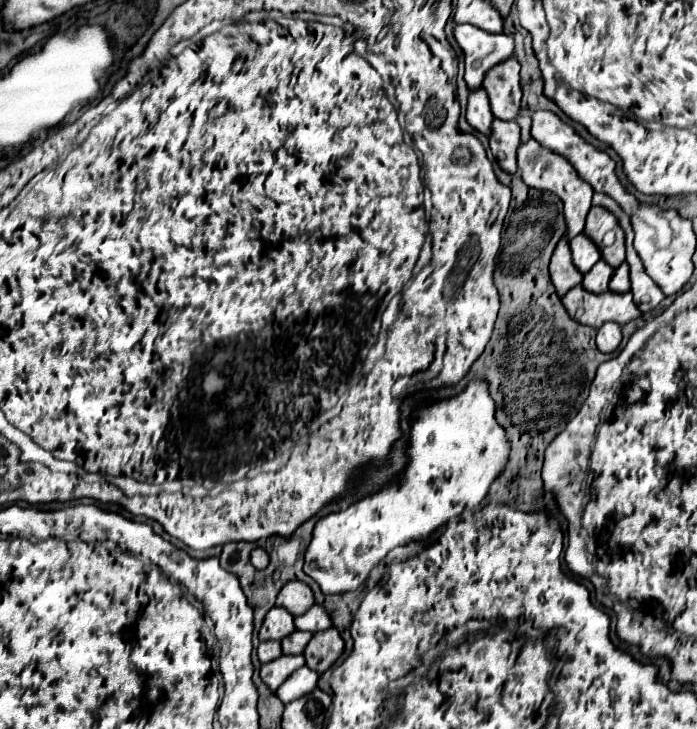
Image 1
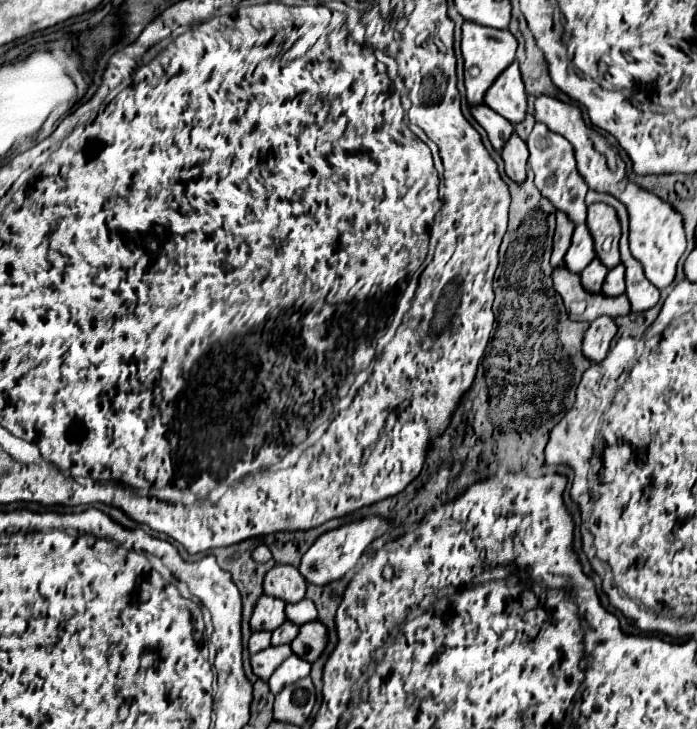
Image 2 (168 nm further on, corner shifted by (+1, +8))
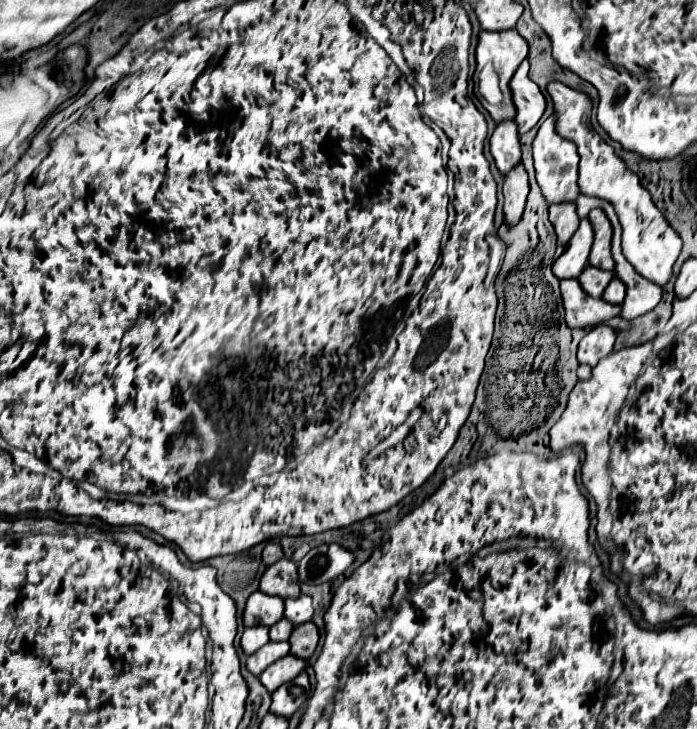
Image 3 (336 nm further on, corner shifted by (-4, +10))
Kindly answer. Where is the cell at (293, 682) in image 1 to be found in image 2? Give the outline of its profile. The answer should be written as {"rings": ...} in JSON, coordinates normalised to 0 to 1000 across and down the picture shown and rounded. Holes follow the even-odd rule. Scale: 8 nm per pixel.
{"rings":[[[420,897],[420,900],[415,900],[415,903],[392,922],[392,927],[389,927],[389,933],[386,933],[383,938],[386,938],[386,944],[389,944],[392,952],[400,952],[409,941],[426,936],[429,930],[440,930],[443,922],[446,922],[446,911],[443,911],[443,908],[435,908],[435,903],[429,903],[429,900]]]}

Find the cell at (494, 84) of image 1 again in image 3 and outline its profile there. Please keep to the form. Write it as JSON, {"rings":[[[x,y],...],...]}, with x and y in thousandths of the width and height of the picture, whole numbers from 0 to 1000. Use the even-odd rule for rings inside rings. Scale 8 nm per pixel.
{"rings":[[[752,82],[735,112],[732,112],[732,121],[735,121],[735,134],[737,134],[737,143],[740,143],[740,173],[743,173],[743,184],[755,184],[760,176],[766,176],[772,170],[772,165],[778,162],[780,151],[783,151],[783,137],[775,126],[775,121],[758,107],[758,82]]]}

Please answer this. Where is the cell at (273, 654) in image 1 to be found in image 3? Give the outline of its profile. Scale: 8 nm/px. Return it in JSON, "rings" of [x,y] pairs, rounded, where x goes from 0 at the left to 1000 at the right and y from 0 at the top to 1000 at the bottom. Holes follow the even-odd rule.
{"rings":[[[364,859],[364,861],[353,861],[347,875],[344,875],[344,886],[350,892],[350,897],[364,897],[370,889],[376,889],[385,881],[385,861],[382,859]]]}

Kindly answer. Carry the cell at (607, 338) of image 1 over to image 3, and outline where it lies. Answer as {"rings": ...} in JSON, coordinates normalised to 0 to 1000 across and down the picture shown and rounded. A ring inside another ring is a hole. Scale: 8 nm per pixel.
{"rings":[[[858,444],[849,450],[829,472],[829,497],[855,502],[864,491],[869,491],[878,483],[884,466],[884,455],[875,447]]]}

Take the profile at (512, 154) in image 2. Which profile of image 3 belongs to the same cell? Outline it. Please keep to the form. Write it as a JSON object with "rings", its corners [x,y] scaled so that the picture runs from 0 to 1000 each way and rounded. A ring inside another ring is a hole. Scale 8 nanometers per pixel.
{"rings":[[[749,225],[735,236],[729,236],[729,241],[723,244],[720,266],[723,266],[723,285],[720,285],[723,307],[740,310],[749,299],[755,269],[758,269],[758,239]]]}

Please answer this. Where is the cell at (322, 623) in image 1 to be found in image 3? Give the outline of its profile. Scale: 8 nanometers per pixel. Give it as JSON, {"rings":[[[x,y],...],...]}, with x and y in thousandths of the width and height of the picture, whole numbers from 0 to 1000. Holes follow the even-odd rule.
{"rings":[[[433,815],[428,820],[413,820],[410,823],[410,837],[407,837],[407,848],[419,850],[419,856],[436,856],[442,850],[448,850],[451,842],[451,831],[448,831],[448,820]]]}

